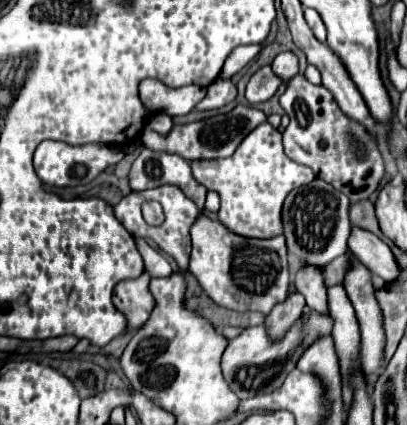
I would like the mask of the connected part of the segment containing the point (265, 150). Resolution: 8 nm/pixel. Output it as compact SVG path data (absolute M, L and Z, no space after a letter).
M269 122L255 128L231 158L199 160L191 164L191 170L200 184L219 194L219 220L231 232L247 238L273 238L281 234L281 204L285 194L315 178L309 168L291 162L283 154L281 134Z

